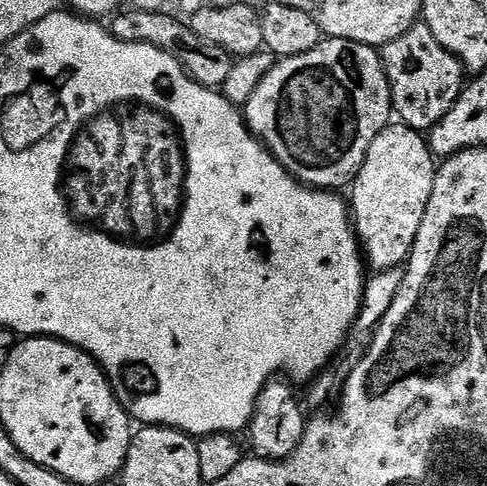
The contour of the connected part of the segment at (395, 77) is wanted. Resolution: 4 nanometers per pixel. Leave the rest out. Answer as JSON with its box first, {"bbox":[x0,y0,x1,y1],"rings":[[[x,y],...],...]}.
{"bbox":[381,25,465,133],"rings":[[[416,25],[407,30],[401,37],[397,37],[393,42],[388,43],[382,48],[381,58],[383,61],[383,72],[387,74],[387,84],[391,86],[391,105],[396,116],[399,115],[406,126],[411,127],[414,131],[427,133],[432,127],[437,125],[439,121],[451,109],[459,99],[465,88],[465,72],[463,64],[459,62],[457,57],[453,57],[453,53],[449,53],[449,49],[445,49],[441,45],[441,41],[437,41],[437,37],[433,37],[433,33],[425,25]]]}

